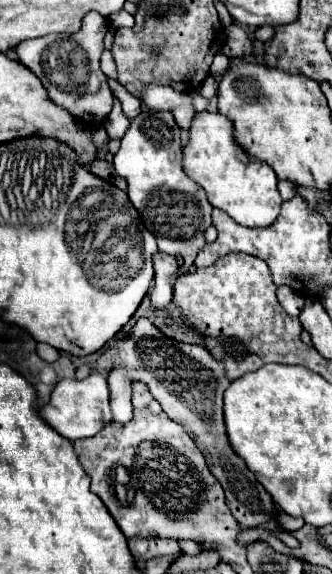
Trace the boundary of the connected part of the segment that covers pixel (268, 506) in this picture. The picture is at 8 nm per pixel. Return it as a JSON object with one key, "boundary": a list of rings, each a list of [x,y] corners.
{"boundary":[[[140,318],[132,330],[132,334],[118,342],[118,346],[102,352],[98,366],[116,366],[124,364],[134,380],[142,380],[154,400],[160,402],[162,410],[178,424],[184,426],[186,434],[196,442],[200,452],[206,458],[206,466],[216,476],[226,492],[226,504],[234,518],[246,528],[256,528],[268,524],[276,518],[276,506],[272,496],[258,484],[256,476],[248,470],[246,462],[234,454],[226,426],[224,426],[224,402],[222,394],[230,386],[228,376],[224,374],[224,366],[208,354],[202,346],[192,346],[184,342],[176,342],[166,338],[148,318]]]}

